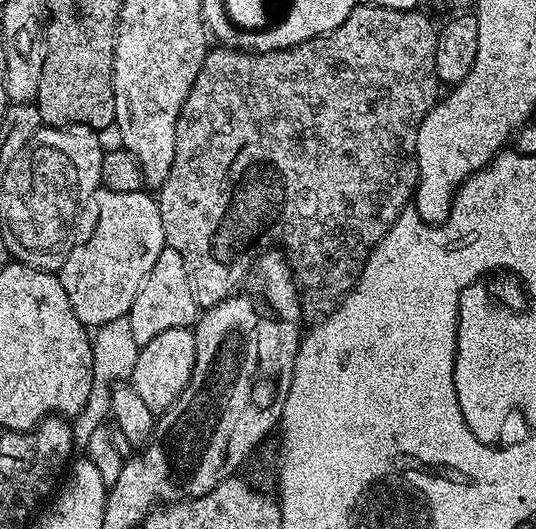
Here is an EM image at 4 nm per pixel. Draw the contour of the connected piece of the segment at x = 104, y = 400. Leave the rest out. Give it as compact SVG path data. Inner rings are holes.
M124 317L98 327L93 335L91 348L93 349L93 389L89 393L89 401L85 401L85 409L81 409L81 413L70 420L73 441L79 449L86 449L93 432L108 422L111 415L111 389L130 380L133 365L137 365L140 347L133 337L129 321Z

